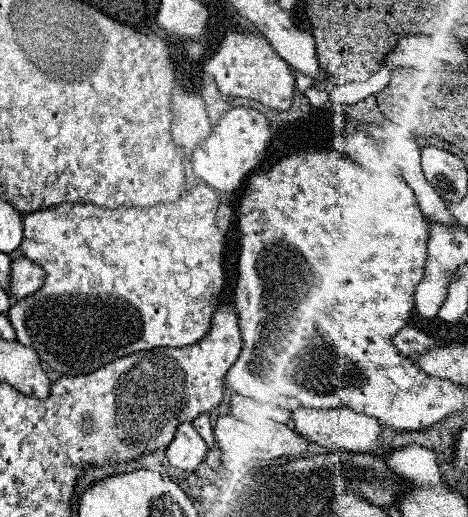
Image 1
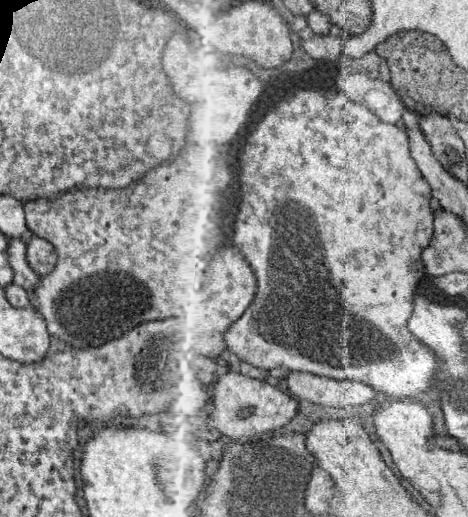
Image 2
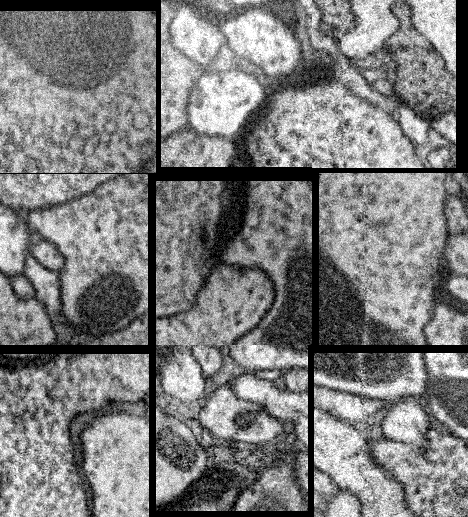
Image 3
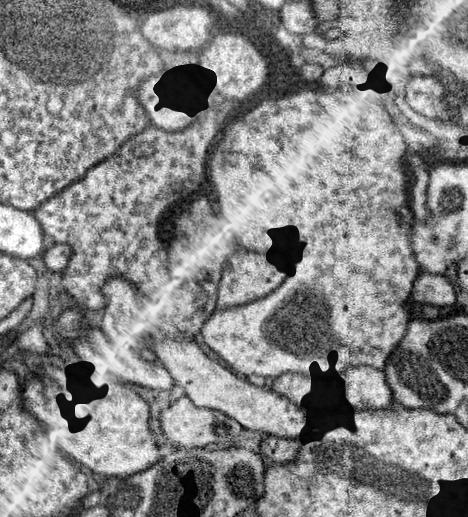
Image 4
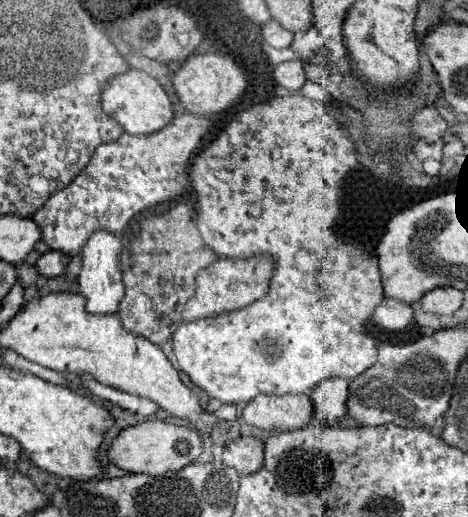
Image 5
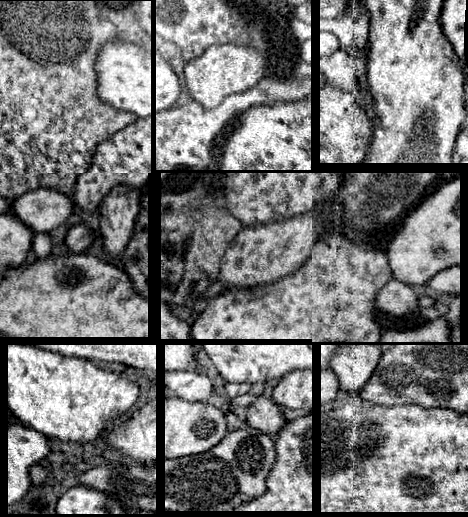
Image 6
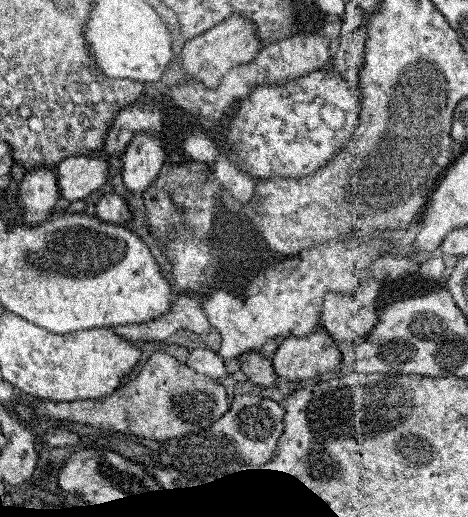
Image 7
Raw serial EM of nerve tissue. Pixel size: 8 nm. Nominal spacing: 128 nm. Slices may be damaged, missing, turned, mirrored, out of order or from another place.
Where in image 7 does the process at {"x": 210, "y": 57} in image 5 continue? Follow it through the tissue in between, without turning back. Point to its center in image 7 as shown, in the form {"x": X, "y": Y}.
{"x": 207, "y": 58}

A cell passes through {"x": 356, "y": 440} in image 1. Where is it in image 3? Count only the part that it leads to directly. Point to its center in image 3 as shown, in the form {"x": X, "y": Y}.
{"x": 351, "y": 408}

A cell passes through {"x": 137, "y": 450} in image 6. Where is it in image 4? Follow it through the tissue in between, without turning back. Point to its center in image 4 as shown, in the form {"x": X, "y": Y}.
{"x": 186, "y": 426}

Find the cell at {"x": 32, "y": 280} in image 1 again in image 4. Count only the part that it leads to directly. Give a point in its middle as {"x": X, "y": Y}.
{"x": 57, "y": 259}

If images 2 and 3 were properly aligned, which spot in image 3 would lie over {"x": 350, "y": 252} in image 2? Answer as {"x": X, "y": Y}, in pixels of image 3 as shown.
{"x": 370, "y": 258}

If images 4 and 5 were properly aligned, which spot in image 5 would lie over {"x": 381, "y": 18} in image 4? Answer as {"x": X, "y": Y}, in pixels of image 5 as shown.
{"x": 362, "y": 29}

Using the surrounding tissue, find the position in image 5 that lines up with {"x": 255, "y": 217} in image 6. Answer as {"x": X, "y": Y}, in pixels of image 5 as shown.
{"x": 227, "y": 238}

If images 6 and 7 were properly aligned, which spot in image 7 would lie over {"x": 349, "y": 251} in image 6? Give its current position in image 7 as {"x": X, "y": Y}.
{"x": 369, "y": 218}

